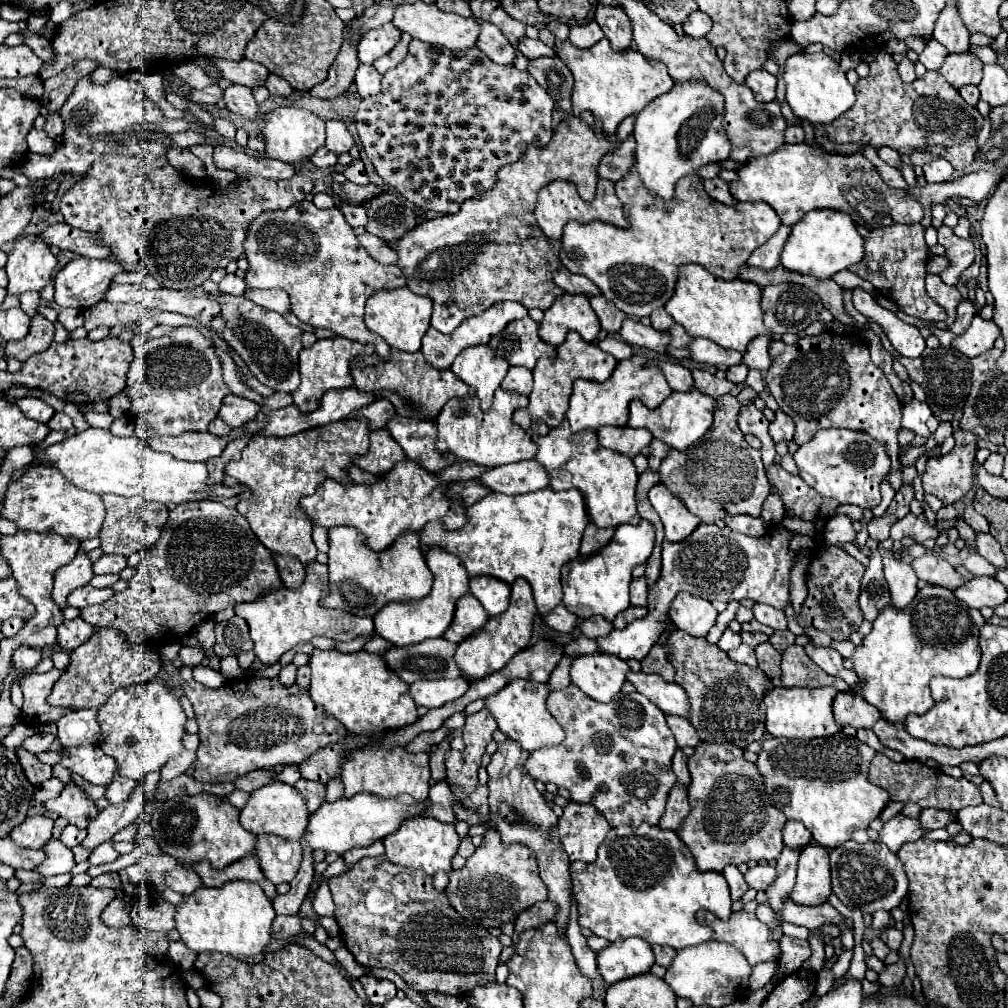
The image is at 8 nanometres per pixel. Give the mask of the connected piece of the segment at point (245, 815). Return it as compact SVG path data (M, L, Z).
M272 782L250 794L246 808L240 810L240 824L256 836L258 834L276 834L288 840L300 840L300 836L306 830L308 816L310 812L306 808L306 800L298 794L294 786L284 784L284 782Z

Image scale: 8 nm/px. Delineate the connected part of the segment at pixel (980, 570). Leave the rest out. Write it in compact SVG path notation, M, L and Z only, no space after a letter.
M971 554L964 562L964 566L971 574L975 576L994 577L996 573L995 567L978 554Z

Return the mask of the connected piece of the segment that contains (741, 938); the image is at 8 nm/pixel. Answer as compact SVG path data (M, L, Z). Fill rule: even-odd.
M734 912L728 922L706 914L706 926L714 930L712 940L732 944L738 948L750 966L768 962L780 956L778 942L768 938L768 926L762 924L752 912Z

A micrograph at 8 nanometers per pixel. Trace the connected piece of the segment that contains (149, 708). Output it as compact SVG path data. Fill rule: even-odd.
M154 678L144 684L132 684L118 688L110 700L98 710L100 740L104 754L112 756L118 764L118 774L142 780L148 772L160 770L168 758L182 752L186 714L180 708L178 698L172 694L170 682L164 678Z

